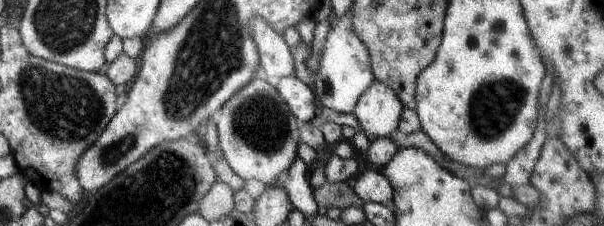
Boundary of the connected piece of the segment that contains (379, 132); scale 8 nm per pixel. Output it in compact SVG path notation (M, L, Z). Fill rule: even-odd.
M373 81L357 101L353 114L365 134L388 137L398 129L403 103L389 86Z

